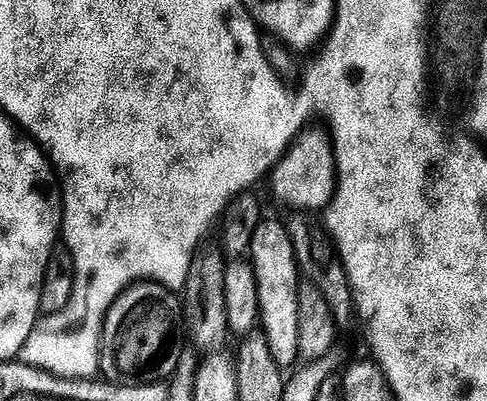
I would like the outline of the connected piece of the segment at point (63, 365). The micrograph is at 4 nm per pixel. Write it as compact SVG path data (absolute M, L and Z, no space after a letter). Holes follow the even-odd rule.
M69 297L63 313L59 317L53 318L45 315L35 324L25 346L23 346L21 352L22 362L39 370L47 371L52 375L57 375L59 378L94 378L101 369L102 342L100 339L102 338L102 333L103 323L91 323L91 311L79 311L79 315L75 315L75 301ZM79 326L83 330L81 333L82 341L76 341L72 333L67 331L70 327Z

